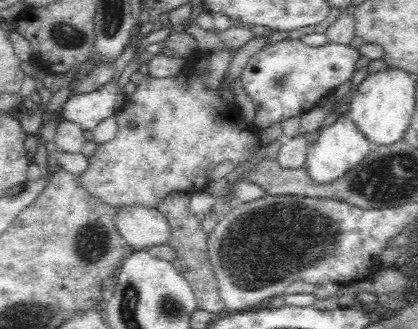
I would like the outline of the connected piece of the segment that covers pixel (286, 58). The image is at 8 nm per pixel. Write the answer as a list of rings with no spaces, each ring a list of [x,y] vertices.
[[[287,39],[267,45],[263,51],[251,57],[241,71],[245,91],[255,101],[255,105],[261,105],[255,113],[253,125],[265,129],[273,123],[301,117],[303,113],[313,109],[323,95],[335,93],[339,85],[353,77],[353,67],[359,57],[361,55],[357,49],[341,43],[309,47],[301,39]]]

